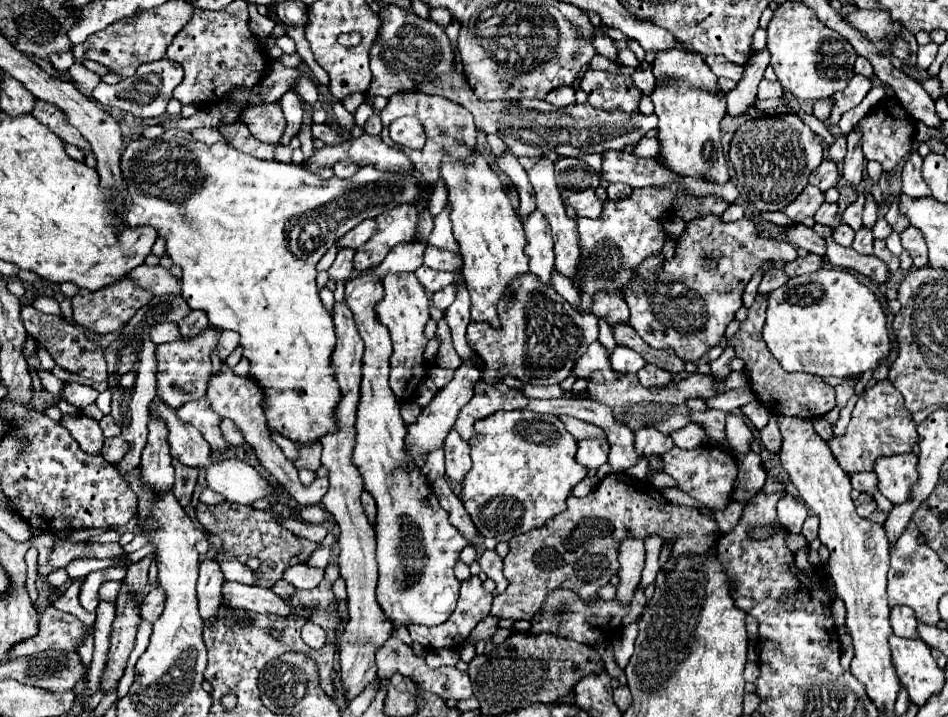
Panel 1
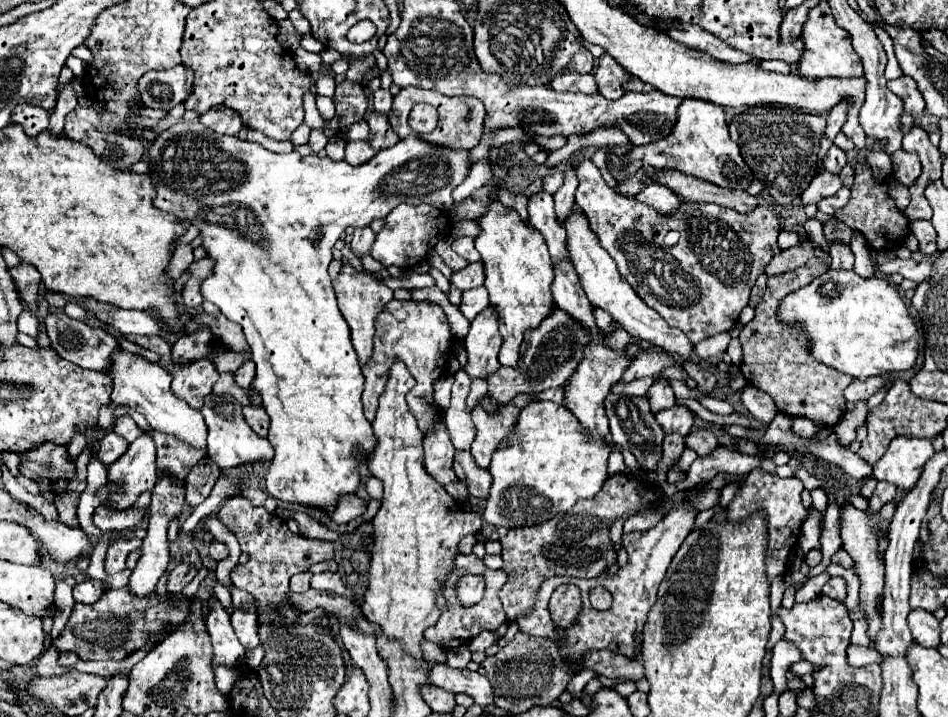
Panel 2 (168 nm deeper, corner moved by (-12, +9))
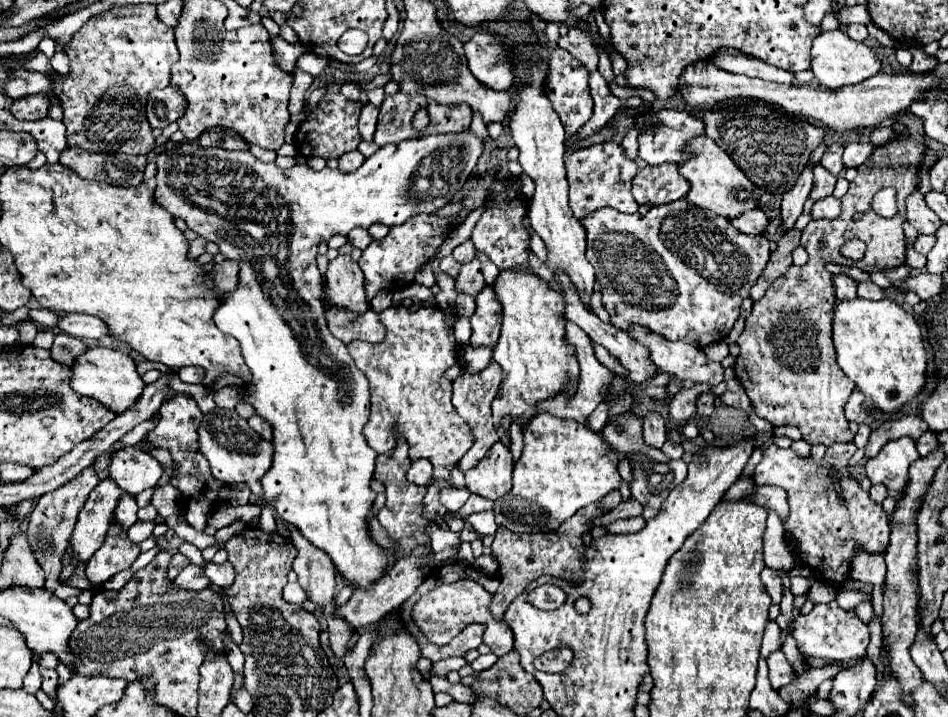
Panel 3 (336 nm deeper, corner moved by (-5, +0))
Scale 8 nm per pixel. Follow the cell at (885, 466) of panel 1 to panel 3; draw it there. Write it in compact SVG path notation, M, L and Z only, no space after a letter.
M899 437L885 445L873 461L865 463L867 477L873 485L885 485L889 491L903 491L909 483L909 465L921 455L911 437Z

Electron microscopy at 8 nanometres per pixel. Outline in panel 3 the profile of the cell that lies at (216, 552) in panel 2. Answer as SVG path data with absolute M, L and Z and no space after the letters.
M209 561L209 563L205 565L205 575L207 575L207 577L211 579L211 583L217 585L217 587L227 587L227 585L233 583L233 567L231 567L229 561L223 563L223 565L217 565L217 563Z

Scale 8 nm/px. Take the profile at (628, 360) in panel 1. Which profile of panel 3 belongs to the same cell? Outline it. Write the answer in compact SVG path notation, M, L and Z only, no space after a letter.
M609 401L601 403L601 405L597 407L597 411L593 411L593 415L589 417L587 427L589 427L589 429L593 429L593 431L601 431L601 427L605 425L605 421L607 421L607 417L609 417L609 409L611 409Z

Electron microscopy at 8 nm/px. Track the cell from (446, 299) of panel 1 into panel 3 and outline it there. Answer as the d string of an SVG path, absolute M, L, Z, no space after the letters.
M473 259L471 263L461 267L459 277L455 279L455 289L459 293L477 297L483 287L485 287L485 279L483 279L483 273L481 273L481 263L477 259Z

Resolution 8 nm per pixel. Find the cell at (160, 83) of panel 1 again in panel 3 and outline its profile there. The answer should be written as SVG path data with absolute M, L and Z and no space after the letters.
M169 85L165 89L155 89L149 93L147 99L147 119L151 123L151 127L167 127L169 123L177 121L187 107L187 99L185 95Z

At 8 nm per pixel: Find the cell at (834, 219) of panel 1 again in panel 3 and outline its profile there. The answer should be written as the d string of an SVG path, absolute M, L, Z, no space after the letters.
M835 197L821 199L811 209L813 219L835 219L835 217L839 217L839 213L841 213L841 205L839 205L839 199L835 199Z

